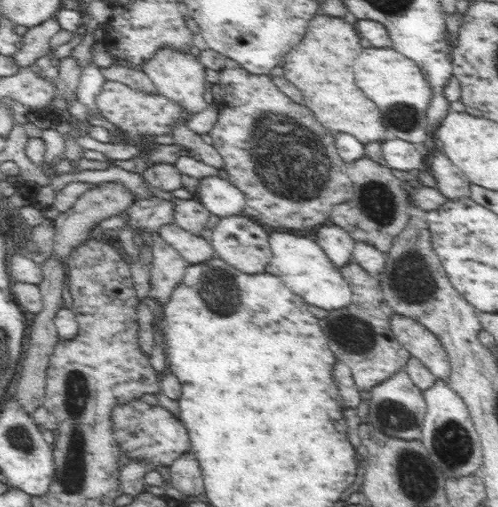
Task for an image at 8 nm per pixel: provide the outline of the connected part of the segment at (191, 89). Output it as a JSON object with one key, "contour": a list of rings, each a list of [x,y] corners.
{"contour":[[[163,46],[157,49],[144,64],[141,64],[141,69],[149,76],[161,95],[177,102],[186,113],[192,116],[199,115],[201,111],[208,108],[204,100],[205,83],[207,83],[205,80],[206,68],[193,53],[181,52],[171,46]]]}

